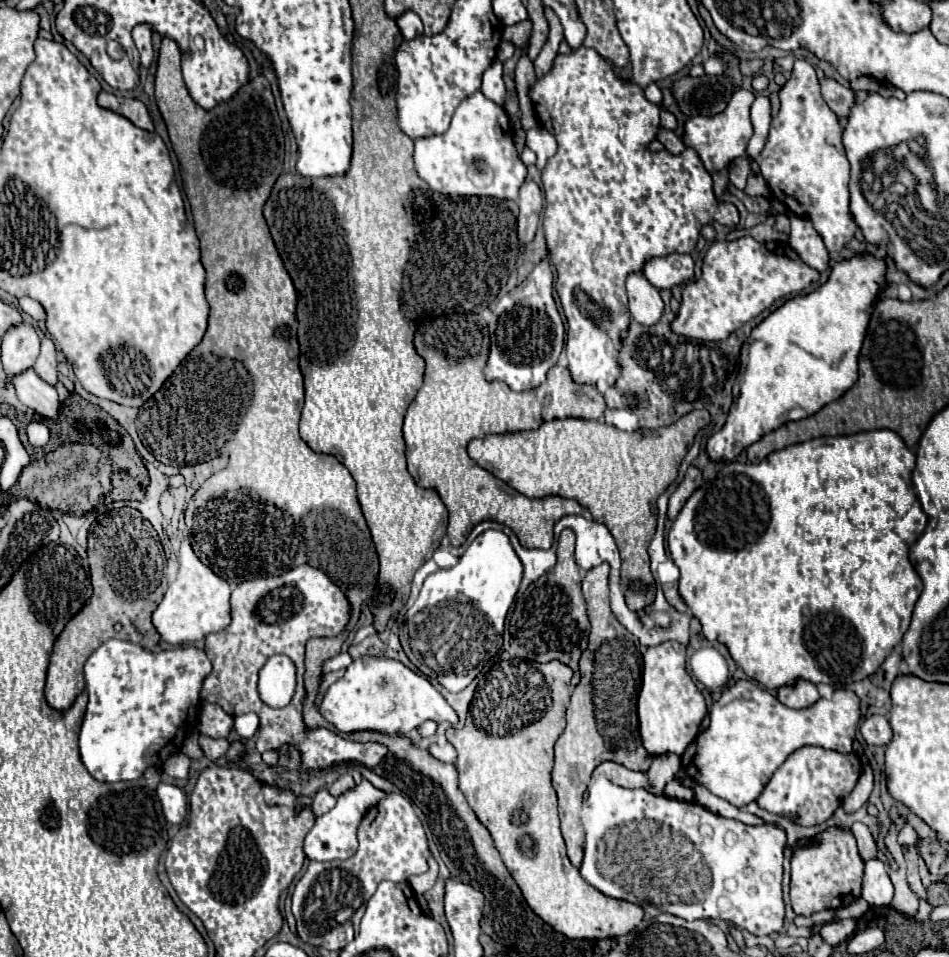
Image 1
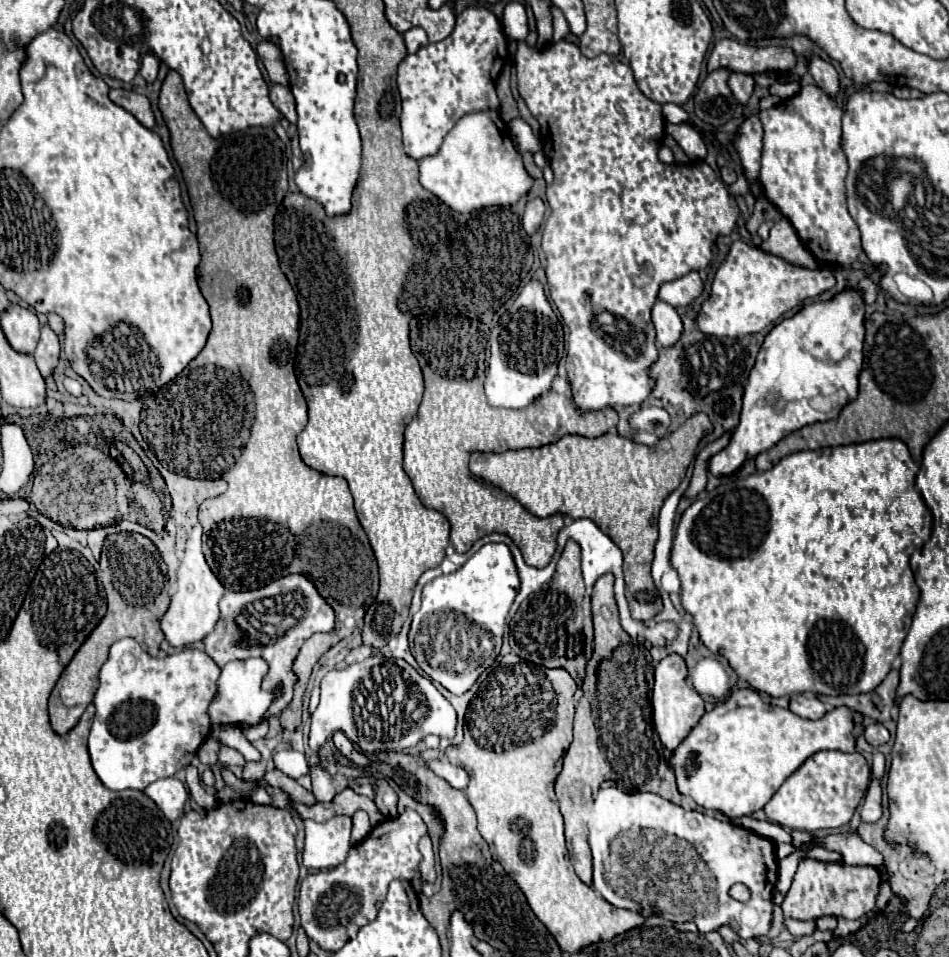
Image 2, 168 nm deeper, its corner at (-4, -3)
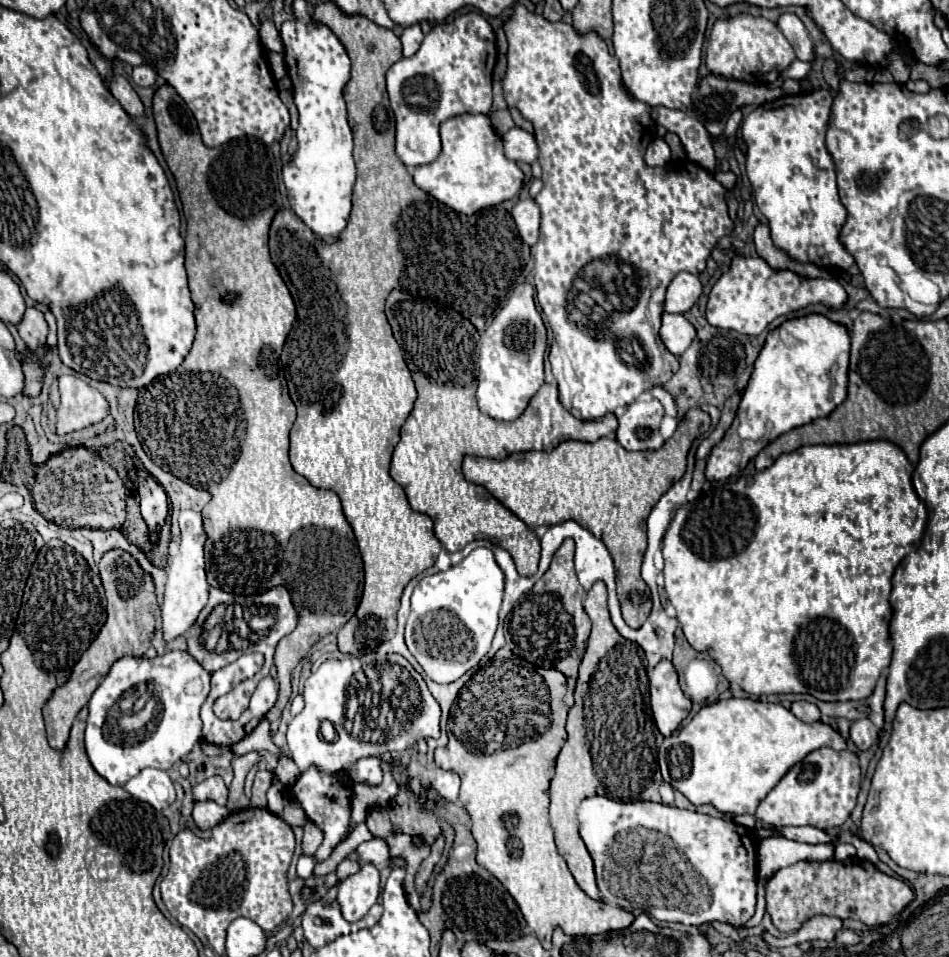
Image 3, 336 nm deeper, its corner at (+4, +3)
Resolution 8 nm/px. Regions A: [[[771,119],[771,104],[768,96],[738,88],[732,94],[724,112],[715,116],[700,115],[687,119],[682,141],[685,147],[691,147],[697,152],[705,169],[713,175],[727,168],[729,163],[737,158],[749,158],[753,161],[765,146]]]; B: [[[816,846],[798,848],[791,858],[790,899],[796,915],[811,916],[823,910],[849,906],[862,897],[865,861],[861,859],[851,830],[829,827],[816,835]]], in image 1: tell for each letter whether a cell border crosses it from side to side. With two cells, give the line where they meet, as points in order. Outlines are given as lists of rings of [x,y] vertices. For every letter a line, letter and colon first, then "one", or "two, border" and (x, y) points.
A: two, border (757, 94), (749, 109), (749, 119), (753, 132), (747, 145), (748, 157)
B: one

